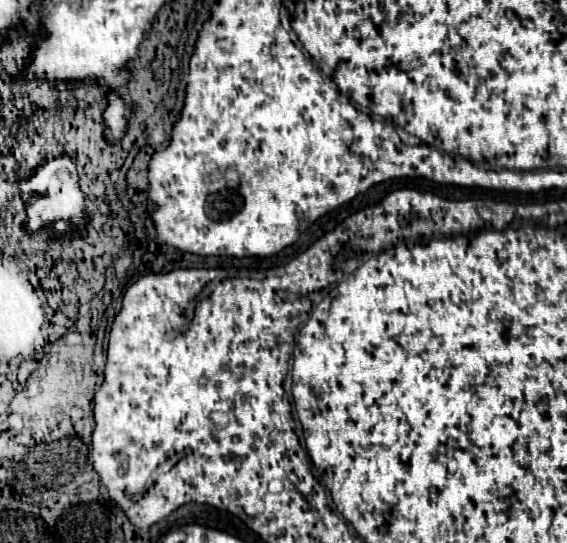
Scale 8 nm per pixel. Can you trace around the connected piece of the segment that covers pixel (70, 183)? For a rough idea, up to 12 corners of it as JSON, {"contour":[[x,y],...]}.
{"contour":[[64,151],[20,179],[26,233],[86,231],[86,195]]}

